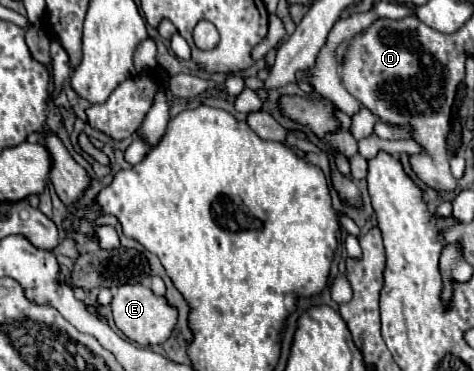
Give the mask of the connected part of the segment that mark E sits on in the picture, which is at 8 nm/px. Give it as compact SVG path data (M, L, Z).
M127 283L119 286L117 294L111 300L111 312L115 326L133 342L139 346L153 346L153 344L163 344L169 336L171 330L177 322L177 310L167 304L165 296L157 298L149 288L141 286L140 283Z

